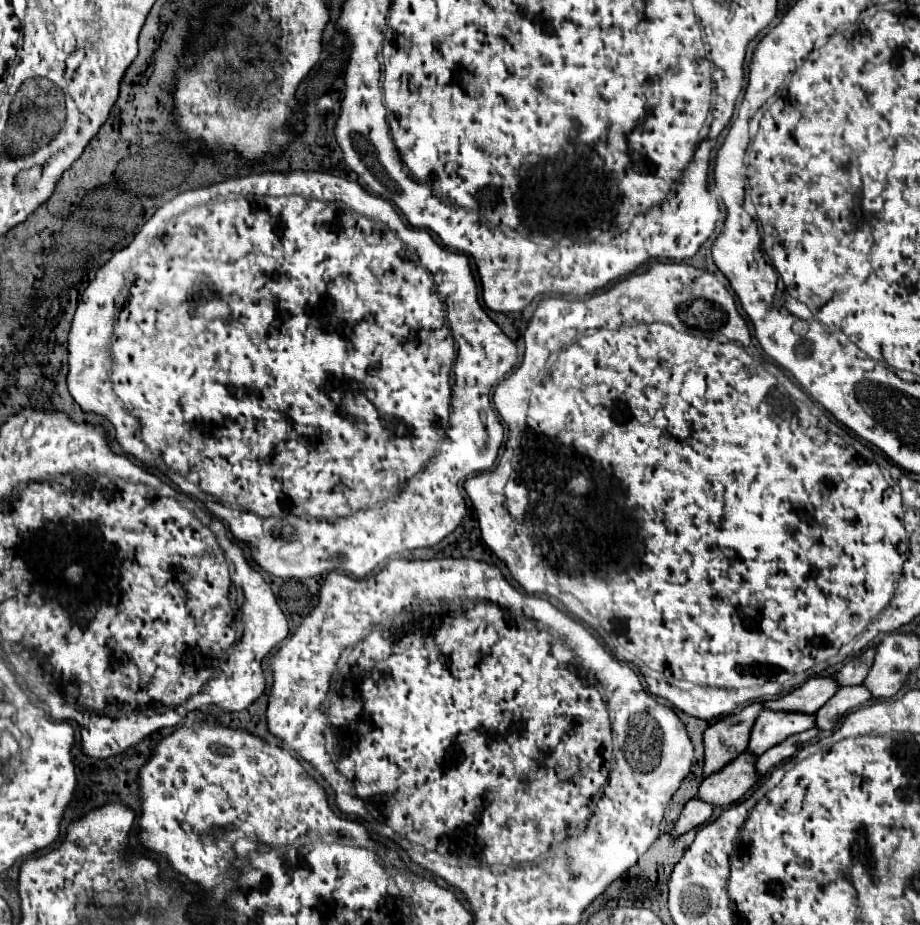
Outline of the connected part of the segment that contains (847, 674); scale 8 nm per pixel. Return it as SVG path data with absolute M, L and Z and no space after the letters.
M868 647L860 657L850 659L838 673L838 683L840 685L858 685L864 681L864 677L868 675L868 669L872 669L872 661L874 661L874 653L876 647Z

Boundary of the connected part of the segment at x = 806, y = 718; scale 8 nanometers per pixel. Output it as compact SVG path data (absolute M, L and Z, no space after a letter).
M764 709L752 727L750 745L746 751L762 755L770 747L784 741L786 737L814 727L814 721L816 721L816 715L772 713L772 709Z

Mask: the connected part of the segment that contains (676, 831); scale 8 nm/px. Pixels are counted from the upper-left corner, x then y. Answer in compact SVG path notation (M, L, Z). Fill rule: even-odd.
M698 797L690 799L682 809L676 827L672 829L672 837L678 837L682 833L688 833L690 829L700 827L704 821L708 821L712 817L712 811L714 811L714 805L700 801Z

